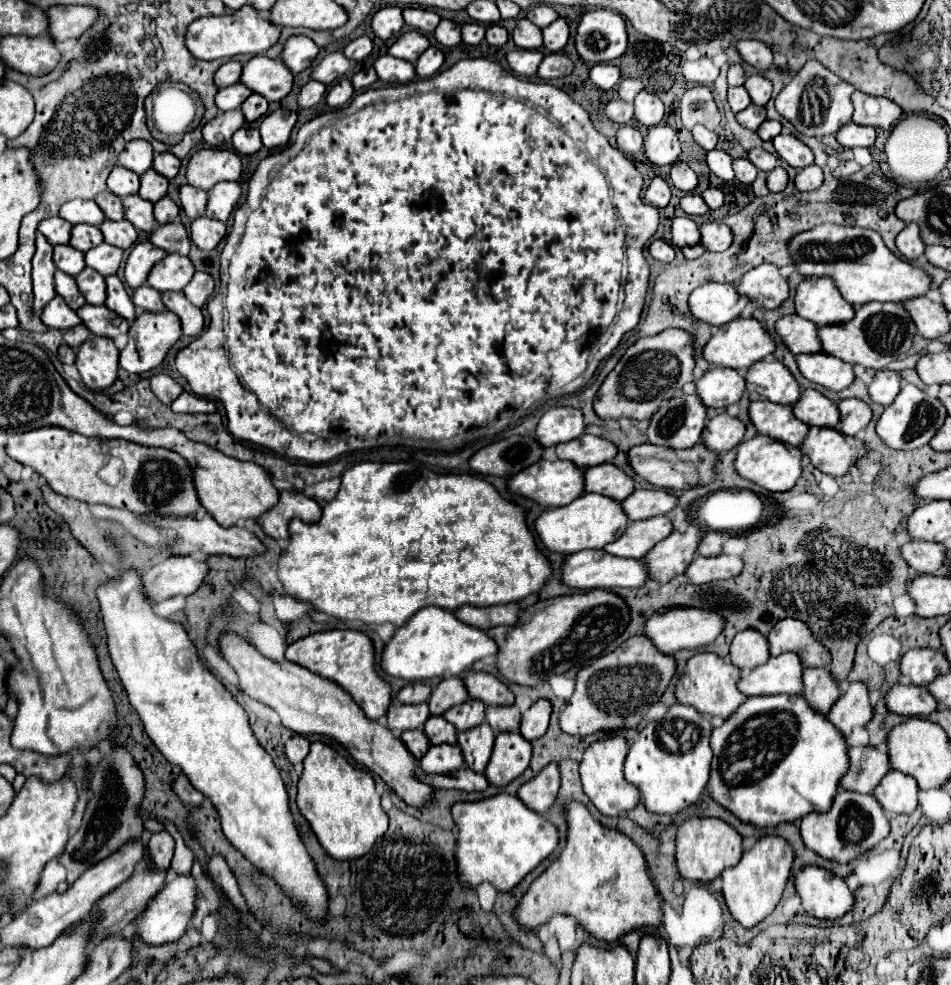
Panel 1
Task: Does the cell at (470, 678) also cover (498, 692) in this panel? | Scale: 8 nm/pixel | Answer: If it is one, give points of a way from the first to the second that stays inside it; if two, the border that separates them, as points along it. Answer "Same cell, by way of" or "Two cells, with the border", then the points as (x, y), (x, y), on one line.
Same cell, by way of (482, 694)

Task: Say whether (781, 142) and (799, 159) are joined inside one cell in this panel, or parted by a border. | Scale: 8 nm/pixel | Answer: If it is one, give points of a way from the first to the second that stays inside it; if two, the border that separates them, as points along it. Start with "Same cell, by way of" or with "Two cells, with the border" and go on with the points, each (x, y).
Same cell, by way of (790, 156)

